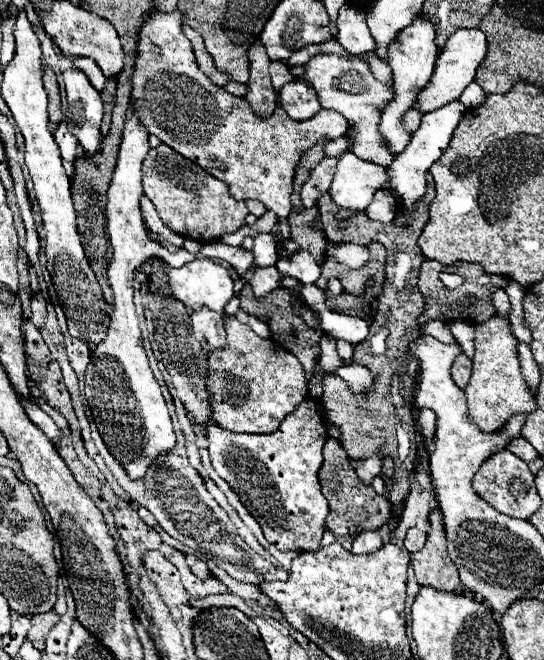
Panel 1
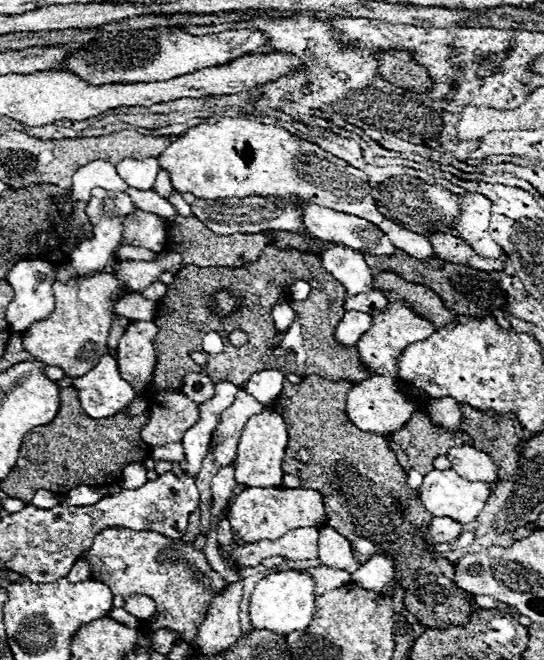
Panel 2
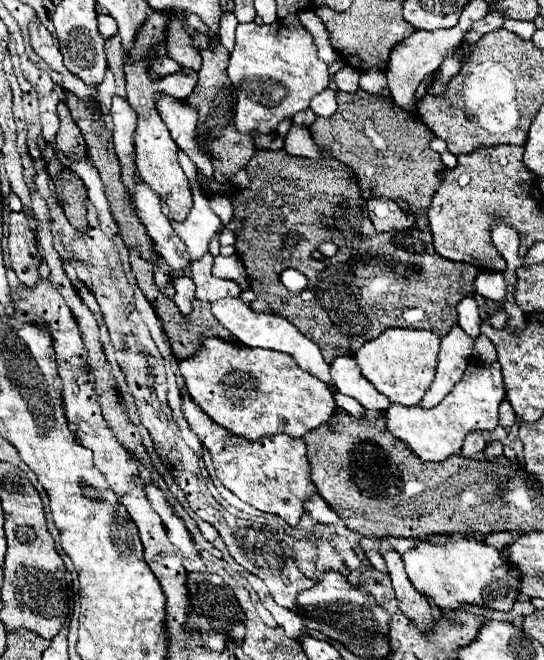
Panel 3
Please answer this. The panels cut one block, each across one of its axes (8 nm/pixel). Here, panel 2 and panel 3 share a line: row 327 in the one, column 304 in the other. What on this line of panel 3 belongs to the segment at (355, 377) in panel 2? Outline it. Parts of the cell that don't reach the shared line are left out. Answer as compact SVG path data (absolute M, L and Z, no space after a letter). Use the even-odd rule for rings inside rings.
M256 150L256 154L252 156L252 160L248 162L248 168L246 168L246 174L250 178L250 186L248 188L242 188L242 190L234 190L234 196L230 198L232 200L232 206L234 206L234 214L232 214L232 220L238 220L242 224L240 230L236 230L236 252L238 252L238 258L242 260L244 268L246 268L246 274L248 274L248 282L250 282L250 288L256 292L256 300L250 304L250 308L254 312L266 312L266 314L278 314L282 318L286 318L288 322L292 322L308 340L312 340L320 350L322 350L322 356L324 360L330 364L336 356L354 356L356 350L366 344L368 340L374 340L376 336L380 336L380 332L388 330L388 328L416 328L416 330L430 330L430 332L436 332L438 338L446 336L452 328L452 324L456 324L456 304L468 294L468 292L474 292L474 278L478 276L478 270L476 266L472 264L466 264L466 262L454 262L454 260L448 260L444 256L440 256L434 246L432 246L432 234L430 232L422 232L418 228L408 228L408 230L390 230L390 232L374 232L374 226L370 222L370 216L368 212L364 210L364 198L362 198L362 192L360 192L360 184L352 172L352 168L344 166L342 162L336 162L334 166L326 166L326 162L314 162L310 158L302 158L302 156L292 156L288 154L286 150ZM316 216L324 216L328 220L328 224L332 224L332 240L336 242L338 246L338 252L332 256L332 258L326 258L318 252L318 246L320 238L328 238L328 234L320 232L320 228L316 228ZM294 232L298 236L302 236L302 240L296 244L296 246L286 246L284 240L286 236ZM338 232L366 232L364 234L356 234L354 238L346 238L344 234L338 234ZM286 268L296 268L300 270L306 278L308 278L308 288L302 290L300 294L292 294L284 288L284 284L280 282L280 274L286 270Z

